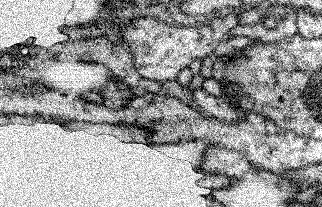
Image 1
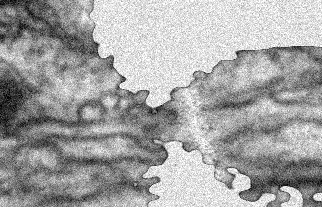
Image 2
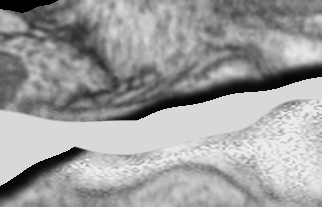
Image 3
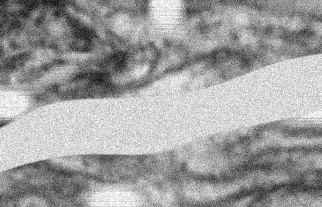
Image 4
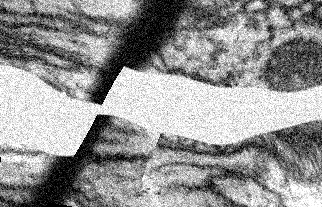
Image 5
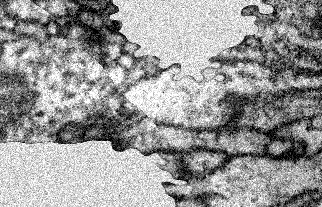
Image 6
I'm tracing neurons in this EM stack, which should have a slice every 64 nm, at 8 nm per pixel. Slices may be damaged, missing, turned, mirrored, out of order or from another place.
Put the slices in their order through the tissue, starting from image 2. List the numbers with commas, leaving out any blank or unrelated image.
2, 5, 3, 1, 4, 6

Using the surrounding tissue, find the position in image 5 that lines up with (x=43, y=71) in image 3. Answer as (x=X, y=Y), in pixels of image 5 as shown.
(x=244, y=65)

